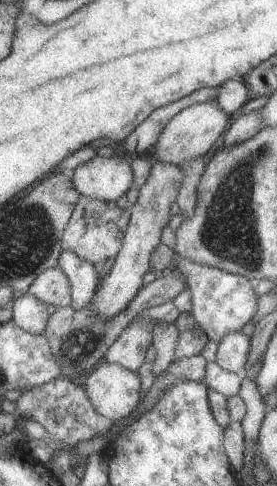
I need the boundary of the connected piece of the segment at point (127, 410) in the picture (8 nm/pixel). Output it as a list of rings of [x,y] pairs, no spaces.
[[[107,360],[86,378],[84,386],[98,414],[113,423],[131,416],[142,400],[139,374]]]

